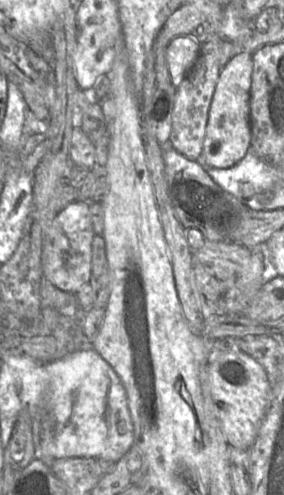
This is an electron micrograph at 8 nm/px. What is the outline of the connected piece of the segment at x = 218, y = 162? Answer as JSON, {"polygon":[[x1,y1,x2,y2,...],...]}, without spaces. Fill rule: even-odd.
{"polygon":[[235,54,221,69,209,110,203,139,204,162,213,168,228,168,239,162,251,143,250,91,252,83,252,54]]}

